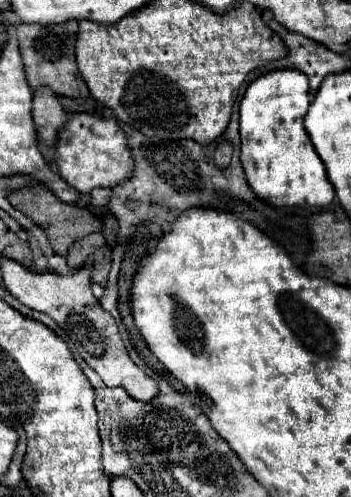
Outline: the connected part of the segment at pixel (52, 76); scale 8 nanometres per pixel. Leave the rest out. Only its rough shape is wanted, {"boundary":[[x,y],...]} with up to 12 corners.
{"boundary":[[23,24],[19,50],[33,90],[89,94],[75,62],[79,26]]}

